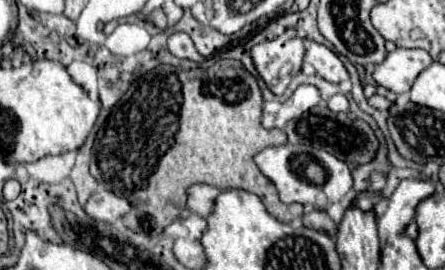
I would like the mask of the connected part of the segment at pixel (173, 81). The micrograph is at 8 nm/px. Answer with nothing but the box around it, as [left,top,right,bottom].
[90,60,304,236]

